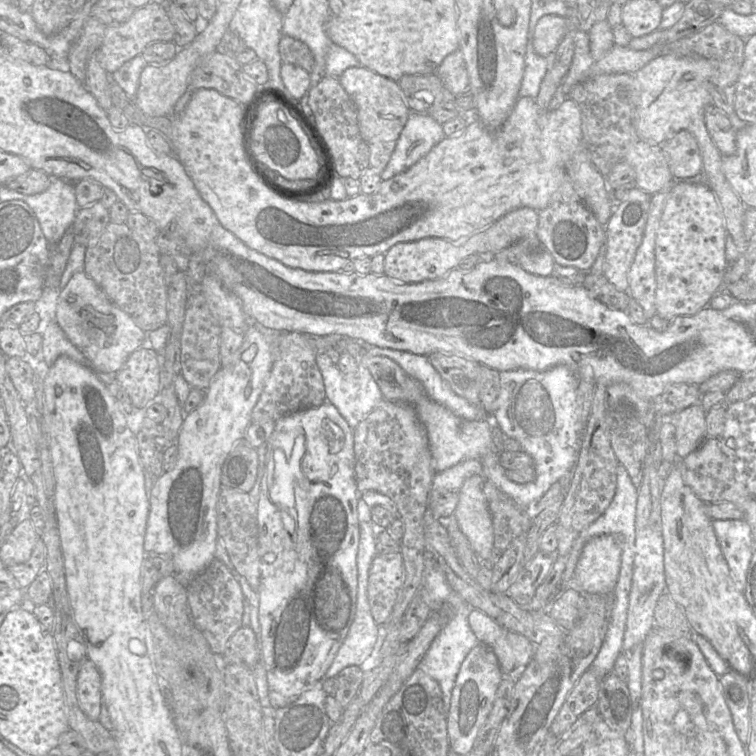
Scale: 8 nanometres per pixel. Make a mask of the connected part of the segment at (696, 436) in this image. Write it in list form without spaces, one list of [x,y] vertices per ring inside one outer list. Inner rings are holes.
[[[699,403],[663,417],[669,419],[675,427],[676,451],[679,459],[697,449],[705,440],[706,412]]]

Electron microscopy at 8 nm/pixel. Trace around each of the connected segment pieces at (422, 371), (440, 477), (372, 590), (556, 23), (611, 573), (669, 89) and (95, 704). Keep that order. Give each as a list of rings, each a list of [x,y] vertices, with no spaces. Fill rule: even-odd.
[[[378,346],[367,347],[367,350],[370,355],[384,356],[396,362],[407,375],[422,384],[432,400],[445,406],[455,415],[469,421],[486,418],[487,414],[481,406],[472,405],[450,388],[427,356]]]
[[[465,460],[444,470],[437,472],[432,481],[431,493],[458,491],[465,480],[474,475],[483,475],[480,460]]]
[[[401,552],[377,553],[369,570],[367,587],[371,614],[377,625],[382,626],[389,620],[403,583]]]
[[[558,15],[542,16],[537,22],[533,36],[536,54],[546,57],[554,53],[568,29],[569,22],[566,18]]]
[[[610,534],[590,539],[581,552],[574,573],[574,585],[585,595],[611,596],[621,564],[621,547]]]
[[[675,53],[658,55],[634,74],[639,85],[639,104],[634,112],[634,126],[638,139],[651,145],[662,145],[680,130],[687,130],[693,135],[702,157],[703,178],[721,208],[726,234],[731,236],[739,252],[744,254],[748,243],[743,227],[746,206],[724,175],[723,157],[708,133],[704,120],[705,108],[712,103],[708,91],[712,74],[713,65],[706,58]]]
[[[89,659],[79,670],[76,696],[83,713],[93,721],[99,720],[102,699],[101,675]]]

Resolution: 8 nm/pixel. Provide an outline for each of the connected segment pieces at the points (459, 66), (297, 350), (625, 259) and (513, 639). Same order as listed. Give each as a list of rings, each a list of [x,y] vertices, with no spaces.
[[[460,50],[445,57],[436,70],[443,86],[454,96],[469,90],[469,76]]]
[[[276,332],[273,335],[273,364],[263,390],[252,410],[251,423],[277,421],[301,409],[318,407],[326,401],[325,387],[316,363],[317,350],[310,335]]]
[[[633,186],[626,200],[614,208],[605,229],[606,255],[603,265],[603,275],[621,292],[628,292],[628,273],[641,244],[648,217],[651,195]]]
[[[469,609],[467,619],[471,630],[479,642],[488,646],[496,655],[503,674],[515,675],[516,677],[531,661],[535,645],[523,635],[507,630],[479,609]]]

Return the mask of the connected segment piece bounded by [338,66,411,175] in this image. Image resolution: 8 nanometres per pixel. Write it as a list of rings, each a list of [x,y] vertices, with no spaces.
[[[363,66],[347,68],[338,79],[356,107],[360,133],[370,150],[369,166],[381,175],[411,112],[399,84]]]

